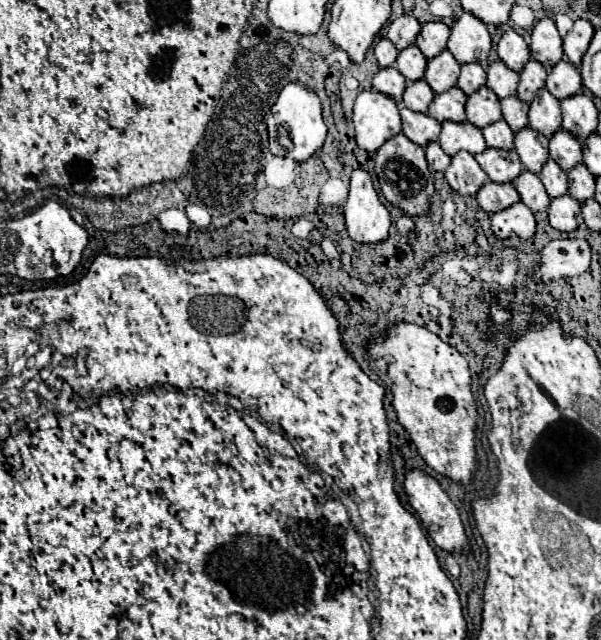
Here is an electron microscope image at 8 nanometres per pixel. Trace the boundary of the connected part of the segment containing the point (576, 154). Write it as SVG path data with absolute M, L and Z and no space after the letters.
M560 129L550 139L550 157L568 173L572 167L582 163L582 145Z

